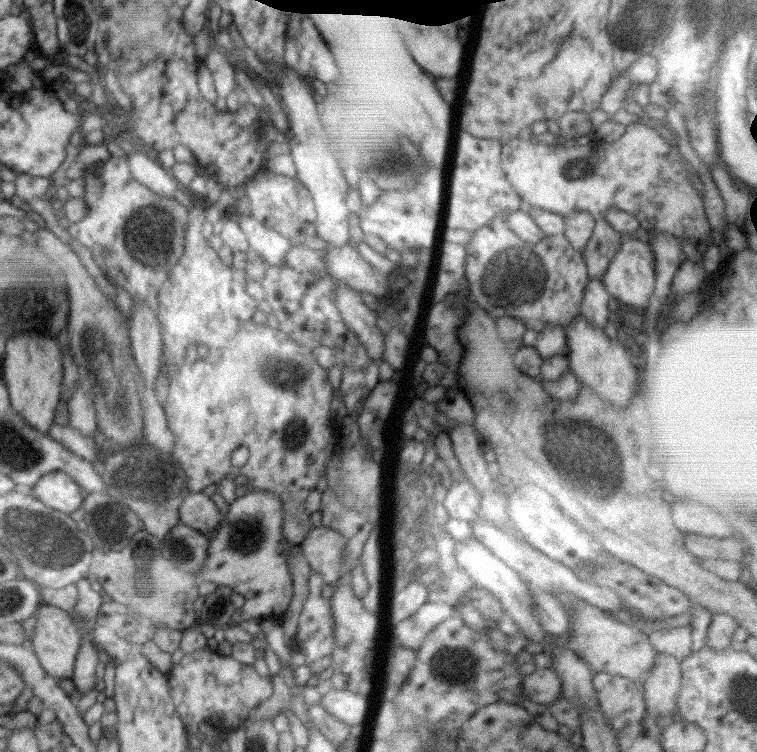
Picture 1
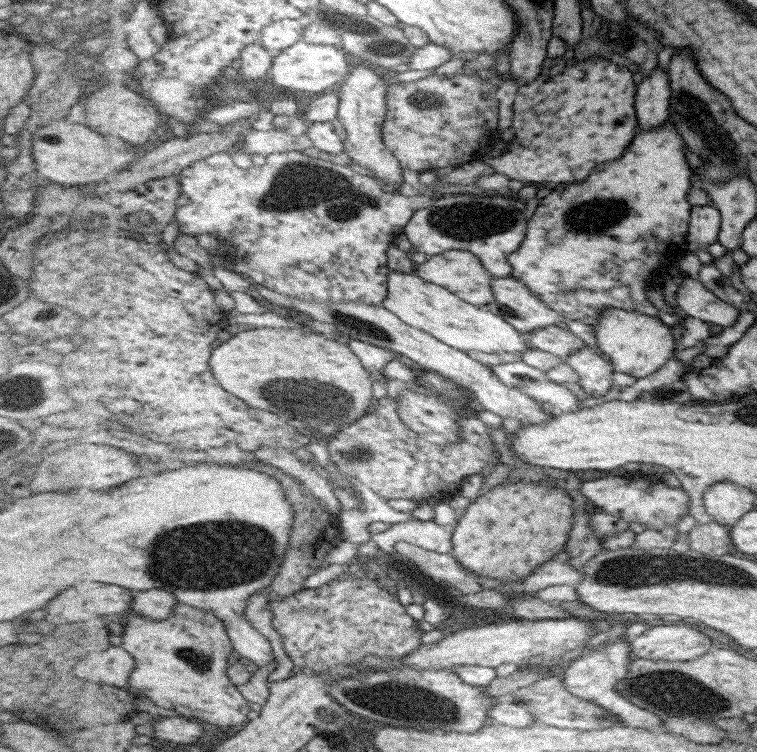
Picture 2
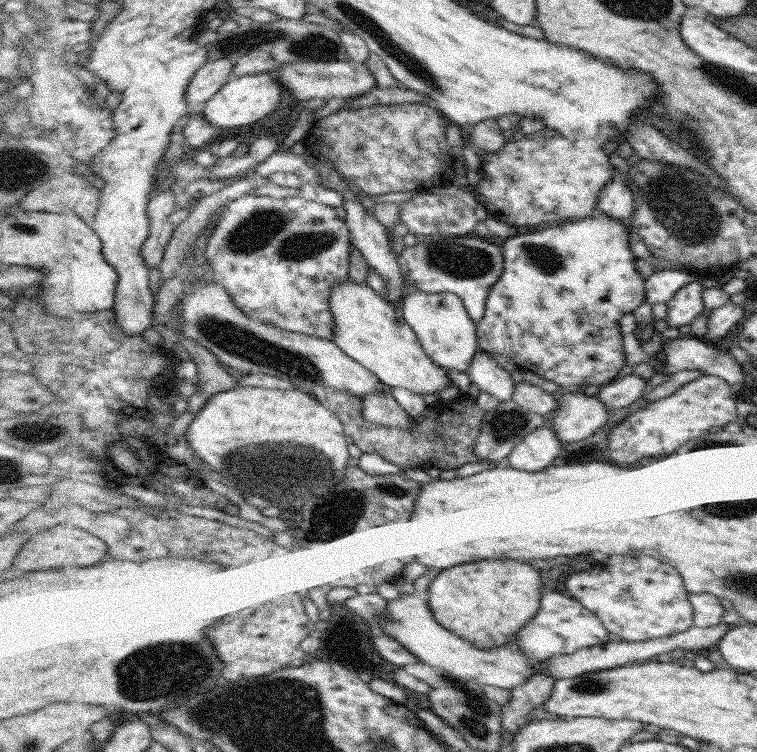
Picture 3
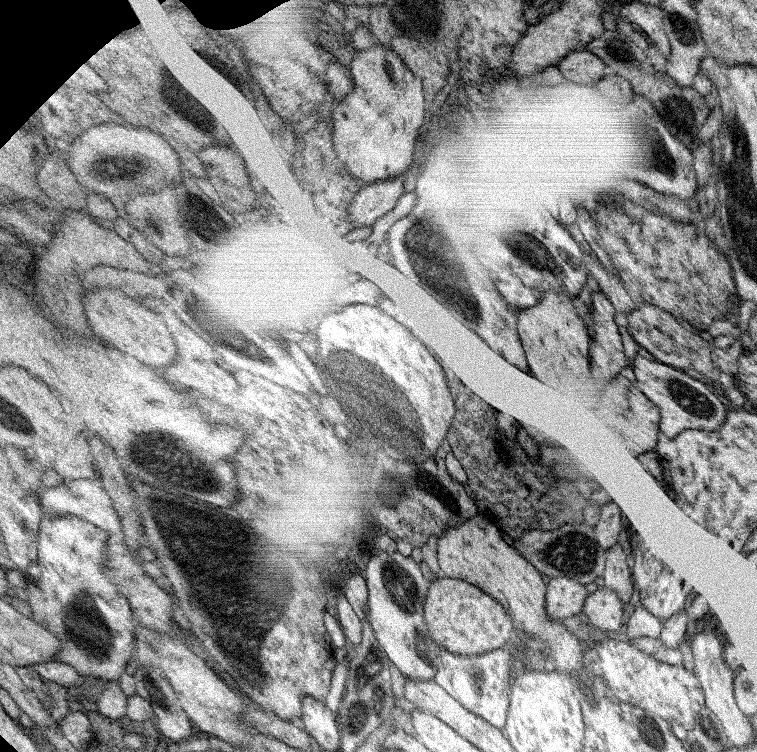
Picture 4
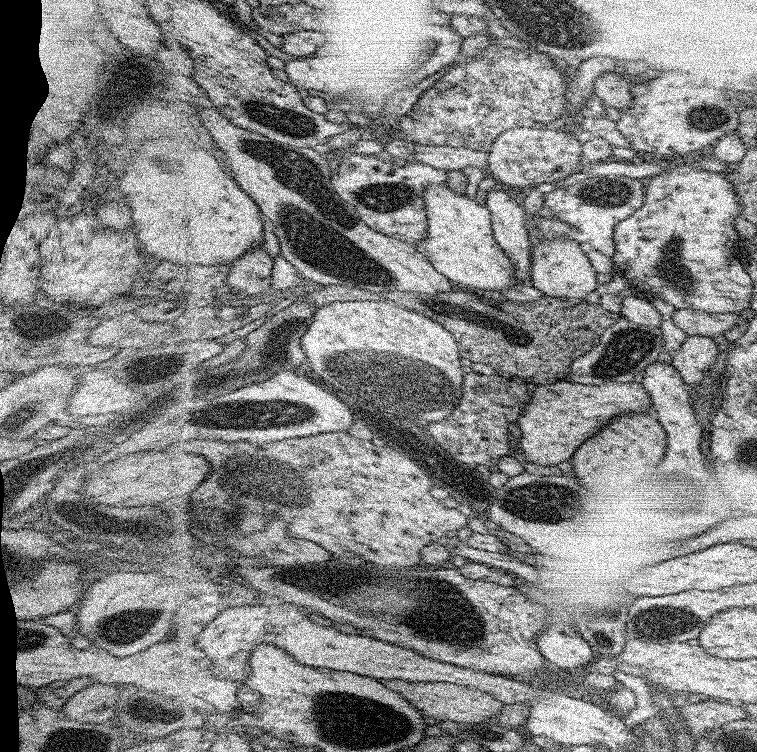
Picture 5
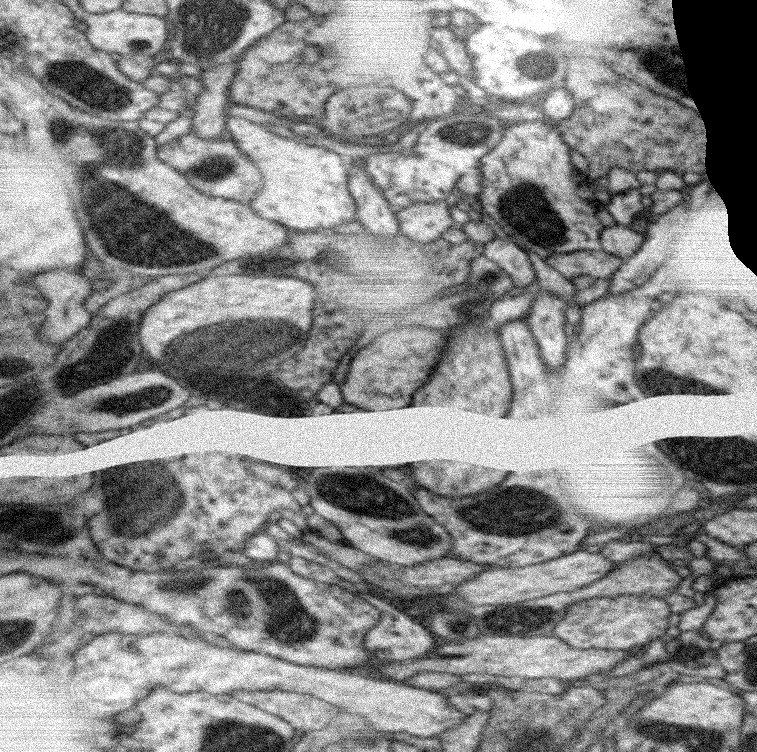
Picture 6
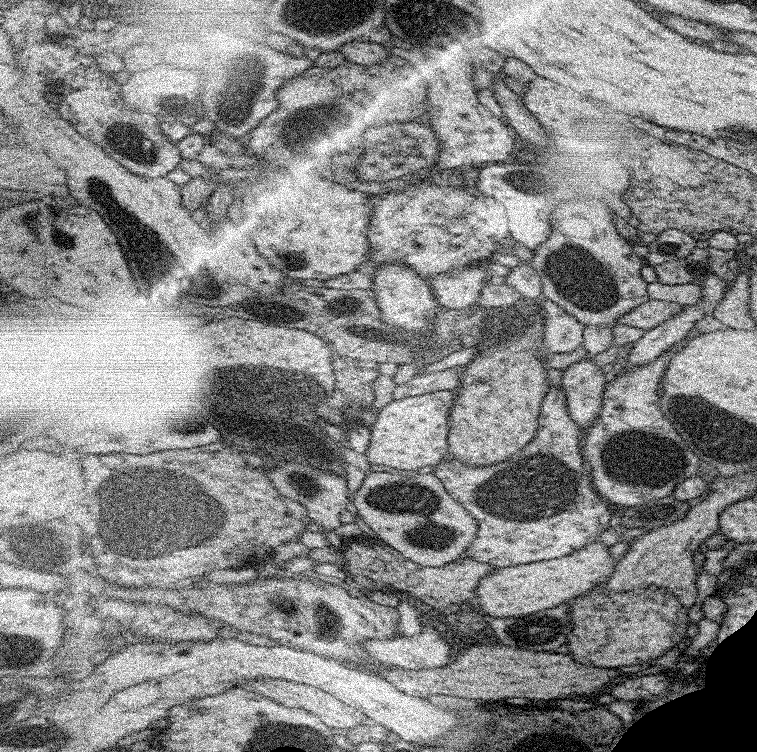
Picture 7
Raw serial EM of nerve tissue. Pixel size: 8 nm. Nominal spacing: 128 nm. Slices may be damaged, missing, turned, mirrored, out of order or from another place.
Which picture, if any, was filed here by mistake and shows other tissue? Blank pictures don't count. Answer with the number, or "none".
1

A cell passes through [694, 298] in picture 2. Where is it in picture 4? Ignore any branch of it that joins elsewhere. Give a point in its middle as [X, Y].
[717, 681]

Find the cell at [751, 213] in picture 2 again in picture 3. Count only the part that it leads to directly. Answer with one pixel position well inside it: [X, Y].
[686, 307]

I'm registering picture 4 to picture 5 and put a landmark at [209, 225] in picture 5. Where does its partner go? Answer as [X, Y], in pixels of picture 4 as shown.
[373, 152]

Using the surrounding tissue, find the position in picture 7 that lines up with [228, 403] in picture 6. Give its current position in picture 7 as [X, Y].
[268, 452]

